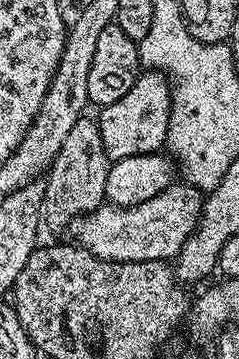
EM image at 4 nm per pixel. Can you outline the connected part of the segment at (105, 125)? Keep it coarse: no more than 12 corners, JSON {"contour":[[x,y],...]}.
{"contour":[[144,71],[99,110],[109,162],[165,148],[167,77]]}

